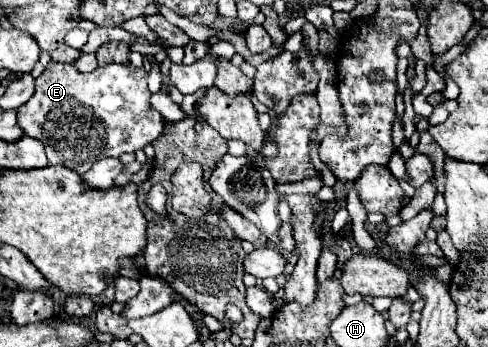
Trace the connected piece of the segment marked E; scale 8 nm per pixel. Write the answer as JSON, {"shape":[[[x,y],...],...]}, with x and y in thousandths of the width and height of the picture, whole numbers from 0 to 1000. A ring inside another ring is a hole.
{"shape":[[[96,184],[88,213],[72,231],[72,271],[35,317],[35,352],[55,392],[92,415],[105,473],[125,473],[158,501],[174,501],[207,455],[240,455],[252,438],[277,438],[322,403],[338,369],[338,346],[305,300],[301,202],[260,184],[203,190],[182,213],[162,207],[150,184]]]}

